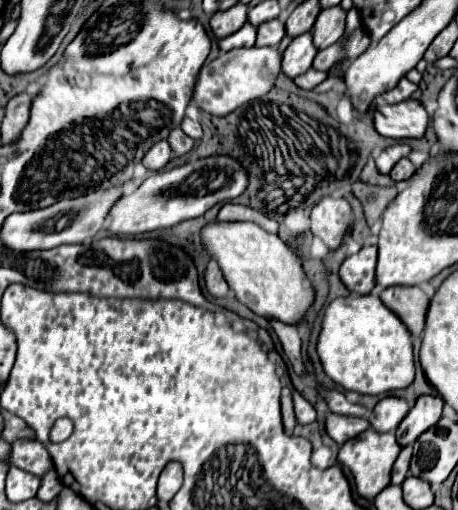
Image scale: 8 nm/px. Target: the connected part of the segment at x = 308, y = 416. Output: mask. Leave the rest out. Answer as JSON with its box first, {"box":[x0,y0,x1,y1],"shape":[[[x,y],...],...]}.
{"box":[292,390,316,424],"shape":[[[296,390],[292,392],[292,396],[294,396],[294,410],[296,410],[298,424],[310,424],[310,422],[314,422],[316,420],[314,406],[308,400],[304,400]]]}

